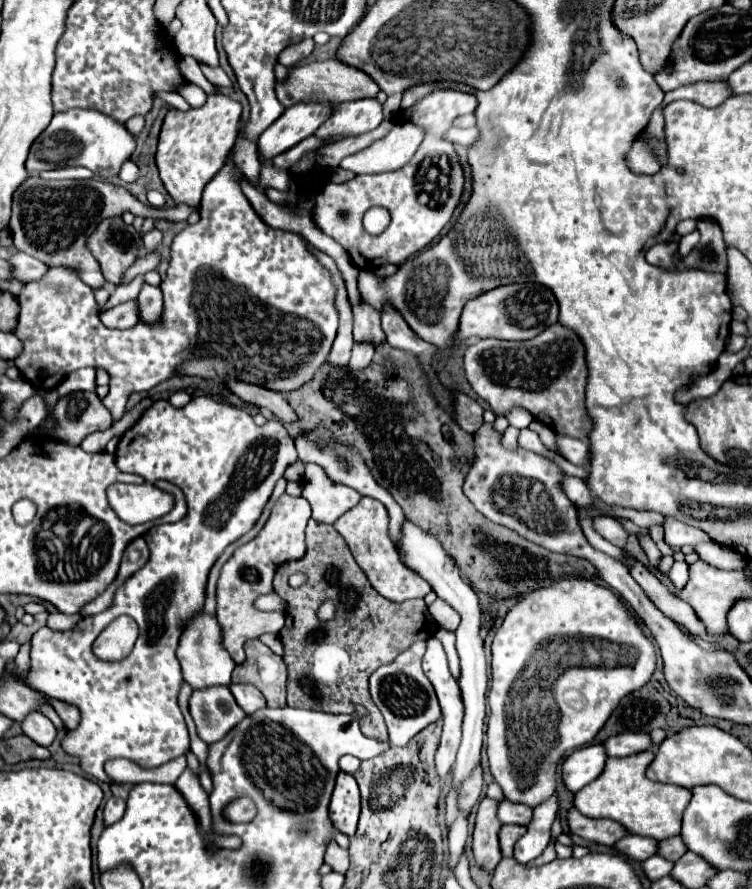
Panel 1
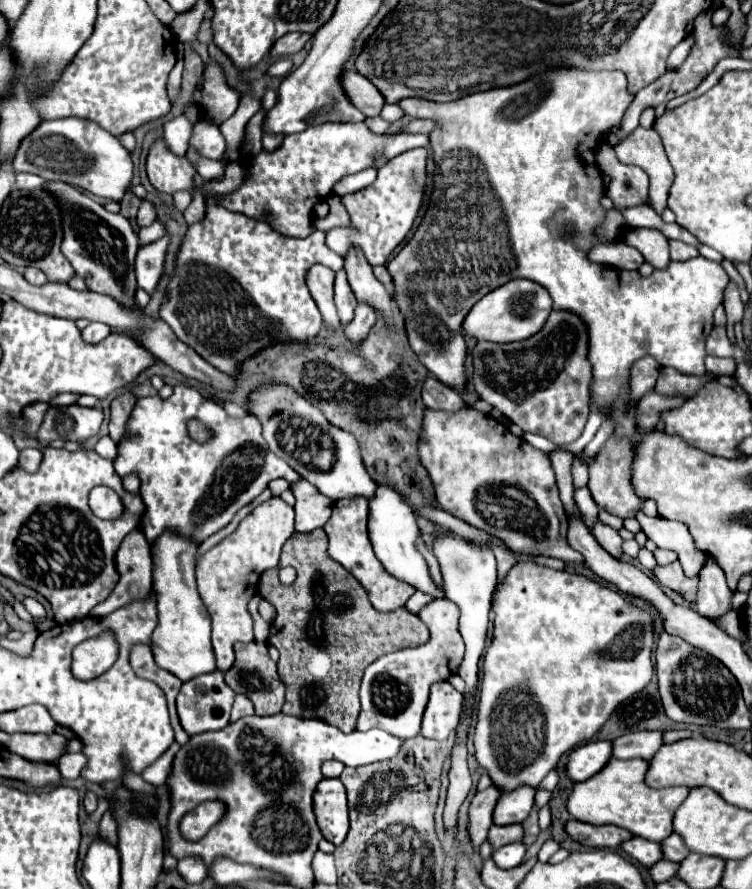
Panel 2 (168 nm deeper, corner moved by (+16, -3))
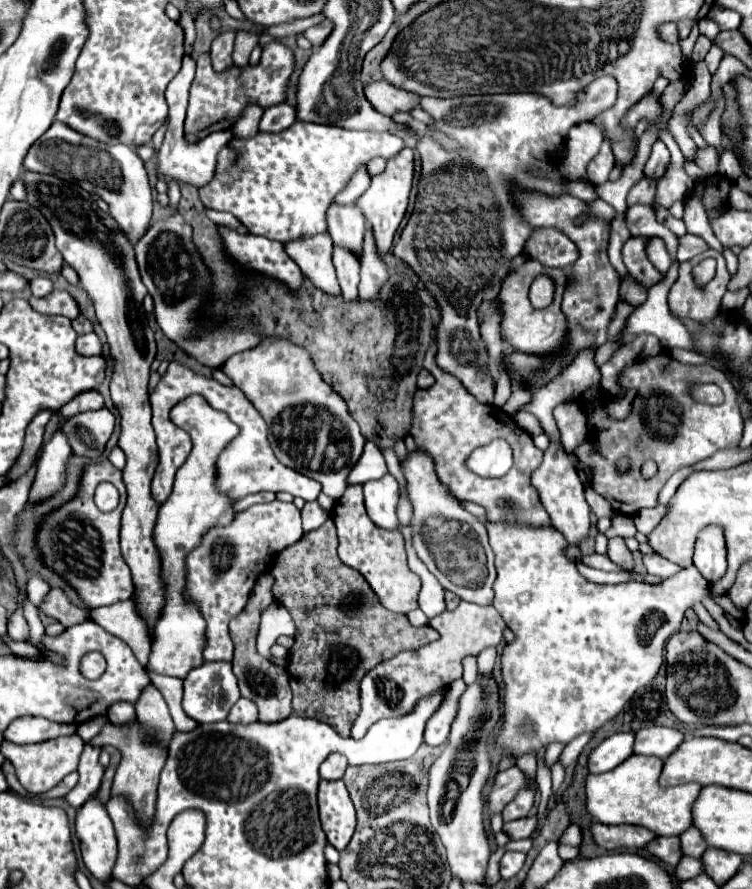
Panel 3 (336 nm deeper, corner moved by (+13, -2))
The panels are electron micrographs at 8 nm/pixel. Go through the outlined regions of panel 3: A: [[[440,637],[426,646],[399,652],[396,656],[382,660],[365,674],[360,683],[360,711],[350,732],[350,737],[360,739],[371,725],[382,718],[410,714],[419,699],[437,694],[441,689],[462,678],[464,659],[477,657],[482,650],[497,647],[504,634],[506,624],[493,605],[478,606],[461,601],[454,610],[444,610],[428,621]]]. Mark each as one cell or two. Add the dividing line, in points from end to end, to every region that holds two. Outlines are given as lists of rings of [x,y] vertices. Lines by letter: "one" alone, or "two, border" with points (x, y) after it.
A: one

